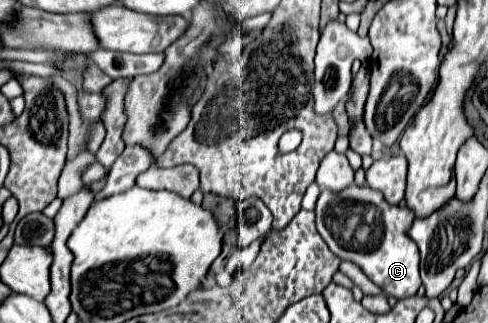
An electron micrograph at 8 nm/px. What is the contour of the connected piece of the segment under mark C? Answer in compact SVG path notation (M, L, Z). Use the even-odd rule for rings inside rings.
M348 187L336 195L322 191L316 203L316 227L330 251L340 259L356 263L366 277L388 297L406 299L416 295L420 283L416 243L408 237L408 227L416 219L408 207L396 207L384 201L370 187Z

